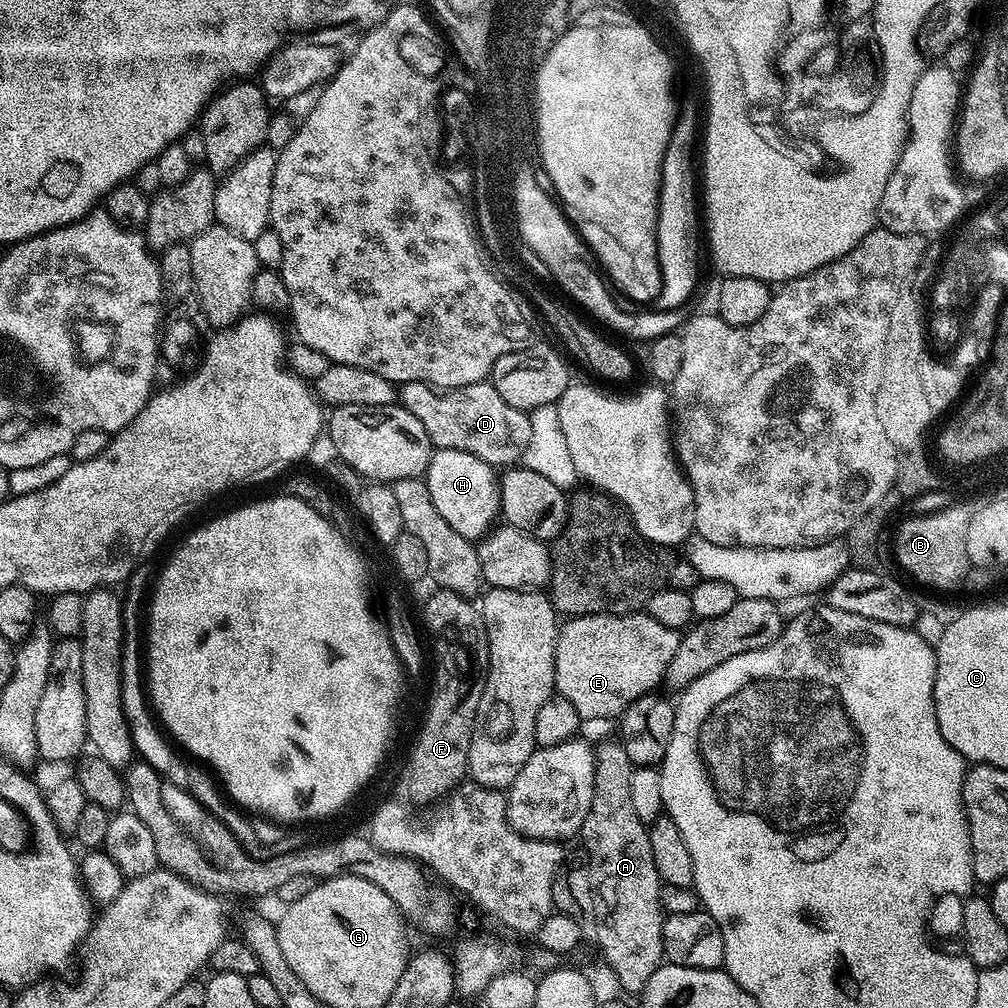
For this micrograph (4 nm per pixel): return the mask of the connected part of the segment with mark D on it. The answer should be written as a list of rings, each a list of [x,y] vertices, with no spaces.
[[[491,382],[437,390],[430,384],[399,385],[398,400],[414,414],[437,449],[453,448],[474,454],[493,466],[512,466],[523,457],[530,440],[529,413],[510,406]]]

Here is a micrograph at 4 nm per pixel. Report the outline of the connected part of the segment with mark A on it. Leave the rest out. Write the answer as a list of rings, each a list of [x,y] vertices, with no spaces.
[[[615,739],[605,744],[596,744],[596,765],[594,766],[594,798],[584,819],[582,837],[588,851],[588,872],[592,875],[592,908],[596,911],[596,940],[606,963],[628,992],[643,993],[646,982],[664,960],[662,926],[666,915],[660,909],[660,875],[654,870],[654,850],[650,846],[648,825],[634,814],[630,799],[630,778],[633,764],[626,754],[624,745]]]

